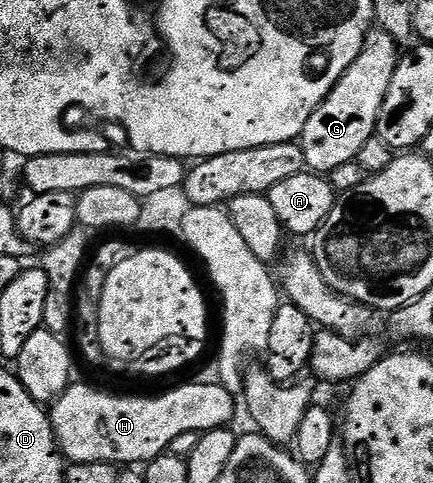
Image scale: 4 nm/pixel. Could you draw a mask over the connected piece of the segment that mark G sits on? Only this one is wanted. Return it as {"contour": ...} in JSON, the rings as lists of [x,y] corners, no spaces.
{"contour":[[[374,28],[365,36],[365,47],[359,52],[355,64],[343,72],[343,76],[335,84],[335,88],[315,108],[311,120],[303,128],[300,136],[306,167],[310,171],[327,176],[339,164],[347,164],[356,159],[359,148],[374,137],[379,108],[383,108],[383,100],[387,96],[387,88],[391,88],[391,76],[395,76],[395,68],[399,61],[399,47],[387,32]]]}

